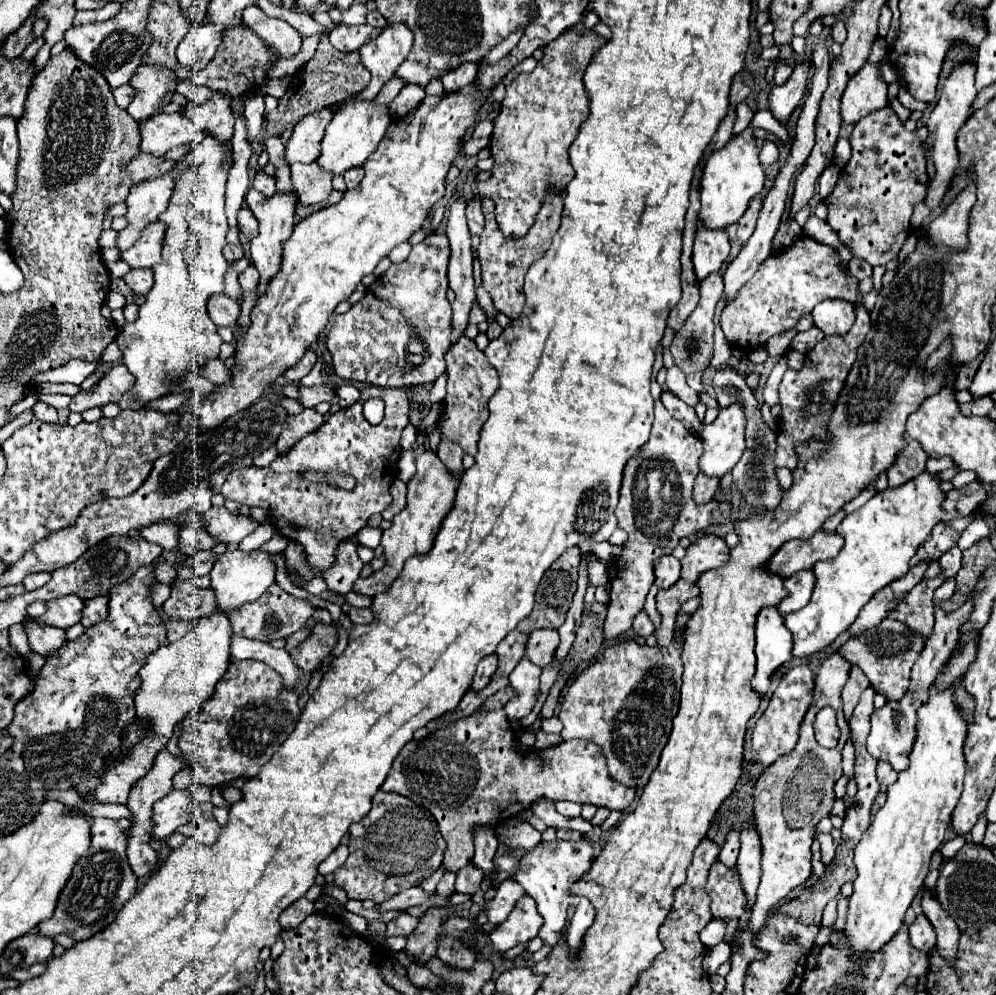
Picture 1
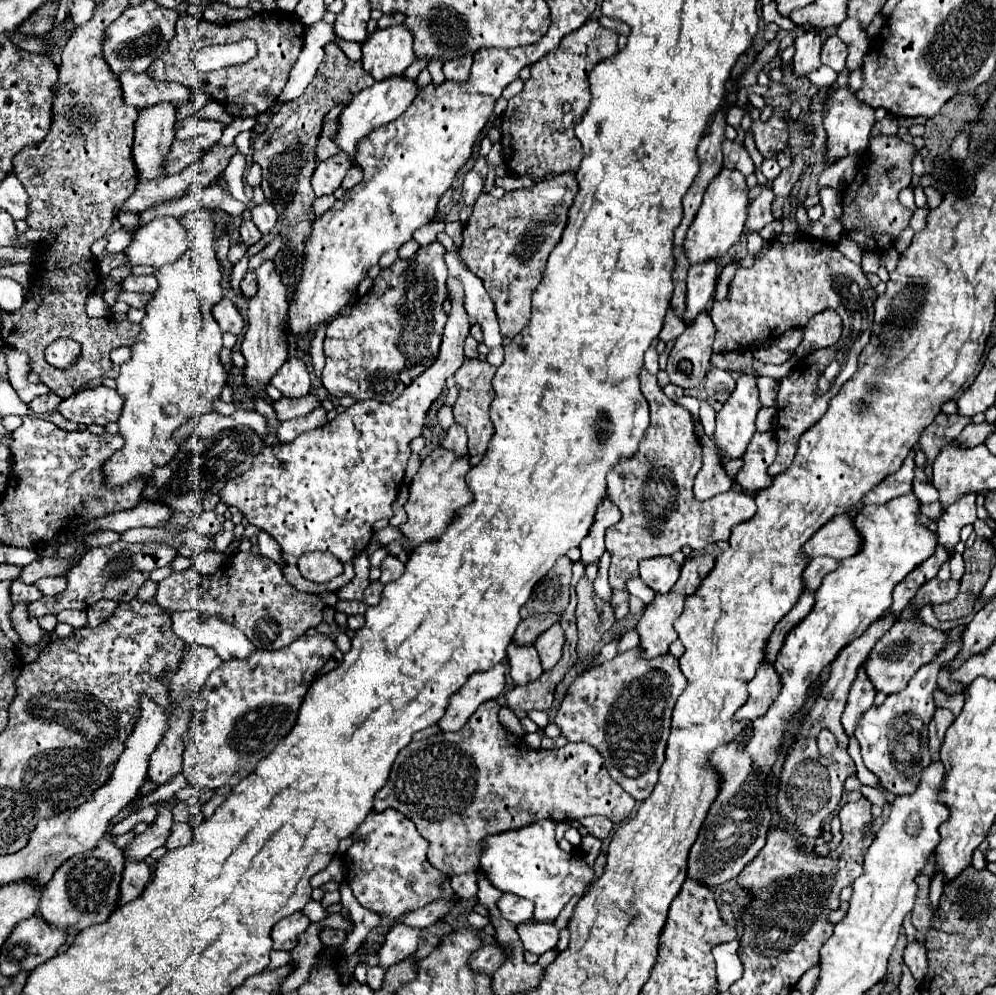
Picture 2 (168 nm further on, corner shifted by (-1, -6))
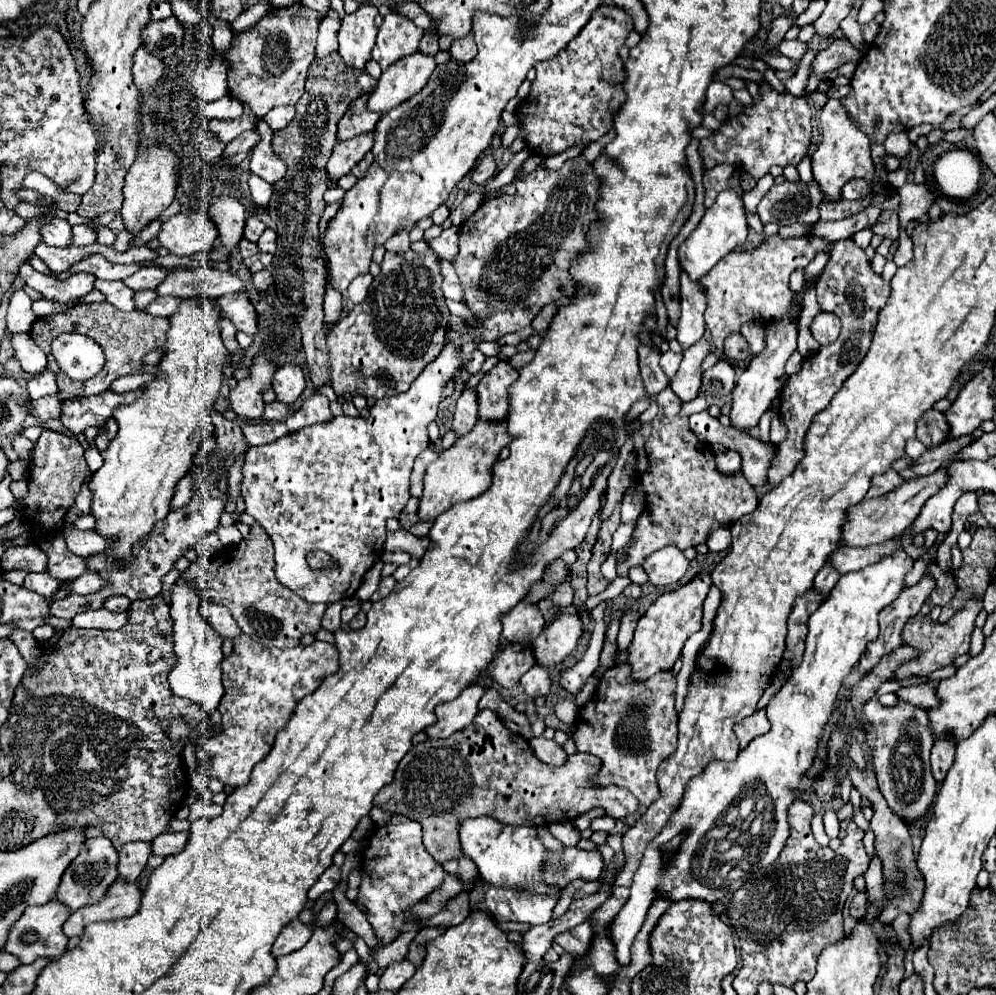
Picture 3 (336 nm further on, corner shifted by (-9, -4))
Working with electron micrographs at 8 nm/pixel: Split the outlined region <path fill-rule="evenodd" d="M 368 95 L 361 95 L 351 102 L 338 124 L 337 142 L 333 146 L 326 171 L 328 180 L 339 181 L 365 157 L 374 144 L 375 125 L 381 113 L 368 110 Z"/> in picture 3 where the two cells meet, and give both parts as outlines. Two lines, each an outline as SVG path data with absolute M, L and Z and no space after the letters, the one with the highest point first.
M361 95L351 102L347 112L338 124L337 142L348 141L353 137L374 131L375 125L381 120L381 113L368 110L368 95Z
M374 131L361 133L348 141L338 141L333 146L326 171L328 180L339 181L344 175L353 170L353 167L365 157L374 144Z

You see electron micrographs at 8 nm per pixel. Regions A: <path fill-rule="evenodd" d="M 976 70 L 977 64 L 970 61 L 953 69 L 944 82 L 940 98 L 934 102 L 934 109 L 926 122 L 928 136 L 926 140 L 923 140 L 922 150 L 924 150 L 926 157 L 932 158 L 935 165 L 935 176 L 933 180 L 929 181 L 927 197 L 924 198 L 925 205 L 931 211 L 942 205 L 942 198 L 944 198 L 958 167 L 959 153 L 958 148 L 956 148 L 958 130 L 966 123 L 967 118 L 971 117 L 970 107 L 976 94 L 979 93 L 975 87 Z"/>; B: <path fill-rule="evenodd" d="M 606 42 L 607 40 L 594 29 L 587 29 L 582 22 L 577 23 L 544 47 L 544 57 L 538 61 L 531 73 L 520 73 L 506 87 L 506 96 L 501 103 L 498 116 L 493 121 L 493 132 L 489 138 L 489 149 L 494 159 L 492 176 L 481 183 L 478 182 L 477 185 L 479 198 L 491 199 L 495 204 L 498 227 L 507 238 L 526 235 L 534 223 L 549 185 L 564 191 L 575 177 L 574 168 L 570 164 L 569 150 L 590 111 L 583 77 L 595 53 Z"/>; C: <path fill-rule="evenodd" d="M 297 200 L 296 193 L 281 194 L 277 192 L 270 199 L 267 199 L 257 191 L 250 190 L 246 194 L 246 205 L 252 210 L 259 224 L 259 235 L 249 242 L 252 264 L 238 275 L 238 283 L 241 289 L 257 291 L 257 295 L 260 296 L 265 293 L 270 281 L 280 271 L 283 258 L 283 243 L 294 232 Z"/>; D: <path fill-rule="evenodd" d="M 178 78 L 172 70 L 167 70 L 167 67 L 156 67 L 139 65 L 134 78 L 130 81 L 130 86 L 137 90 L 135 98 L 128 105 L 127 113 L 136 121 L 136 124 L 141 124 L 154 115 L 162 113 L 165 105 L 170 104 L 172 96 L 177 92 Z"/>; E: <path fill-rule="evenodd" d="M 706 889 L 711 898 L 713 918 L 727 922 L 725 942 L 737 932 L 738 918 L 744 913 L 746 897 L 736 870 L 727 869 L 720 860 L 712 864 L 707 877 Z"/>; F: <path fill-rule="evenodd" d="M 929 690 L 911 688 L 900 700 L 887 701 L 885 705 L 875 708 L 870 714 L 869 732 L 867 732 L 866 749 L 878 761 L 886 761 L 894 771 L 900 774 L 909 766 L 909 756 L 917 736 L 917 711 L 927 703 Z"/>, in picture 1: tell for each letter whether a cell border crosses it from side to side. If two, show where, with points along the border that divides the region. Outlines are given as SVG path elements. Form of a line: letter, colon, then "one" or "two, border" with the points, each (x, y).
A: one
B: one
C: two, border (252, 263), (258, 272), (257, 290)
D: one
E: one
F: one

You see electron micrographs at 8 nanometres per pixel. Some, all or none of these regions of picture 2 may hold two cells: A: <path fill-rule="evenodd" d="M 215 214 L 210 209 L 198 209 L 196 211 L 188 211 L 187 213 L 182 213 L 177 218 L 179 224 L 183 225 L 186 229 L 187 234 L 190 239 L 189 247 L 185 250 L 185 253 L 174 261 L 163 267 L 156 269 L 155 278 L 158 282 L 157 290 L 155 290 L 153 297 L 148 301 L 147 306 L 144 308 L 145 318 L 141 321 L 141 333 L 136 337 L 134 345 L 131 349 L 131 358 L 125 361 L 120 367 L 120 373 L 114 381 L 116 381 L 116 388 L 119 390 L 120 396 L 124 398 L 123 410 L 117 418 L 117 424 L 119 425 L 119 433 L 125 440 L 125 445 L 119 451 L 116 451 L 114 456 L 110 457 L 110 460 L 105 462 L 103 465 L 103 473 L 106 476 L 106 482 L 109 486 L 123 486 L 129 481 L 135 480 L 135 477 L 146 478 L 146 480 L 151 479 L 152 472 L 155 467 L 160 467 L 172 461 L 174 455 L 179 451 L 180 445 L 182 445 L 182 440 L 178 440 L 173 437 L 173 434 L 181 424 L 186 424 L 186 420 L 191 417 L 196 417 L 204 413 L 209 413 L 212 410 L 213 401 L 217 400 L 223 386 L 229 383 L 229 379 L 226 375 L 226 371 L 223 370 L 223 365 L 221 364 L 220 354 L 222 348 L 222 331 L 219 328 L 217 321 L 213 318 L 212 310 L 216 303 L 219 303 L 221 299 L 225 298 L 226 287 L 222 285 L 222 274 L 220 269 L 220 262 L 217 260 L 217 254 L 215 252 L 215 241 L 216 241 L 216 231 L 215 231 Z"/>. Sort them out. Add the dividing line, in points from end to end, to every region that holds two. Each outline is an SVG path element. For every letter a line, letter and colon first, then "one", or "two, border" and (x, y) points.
A: one

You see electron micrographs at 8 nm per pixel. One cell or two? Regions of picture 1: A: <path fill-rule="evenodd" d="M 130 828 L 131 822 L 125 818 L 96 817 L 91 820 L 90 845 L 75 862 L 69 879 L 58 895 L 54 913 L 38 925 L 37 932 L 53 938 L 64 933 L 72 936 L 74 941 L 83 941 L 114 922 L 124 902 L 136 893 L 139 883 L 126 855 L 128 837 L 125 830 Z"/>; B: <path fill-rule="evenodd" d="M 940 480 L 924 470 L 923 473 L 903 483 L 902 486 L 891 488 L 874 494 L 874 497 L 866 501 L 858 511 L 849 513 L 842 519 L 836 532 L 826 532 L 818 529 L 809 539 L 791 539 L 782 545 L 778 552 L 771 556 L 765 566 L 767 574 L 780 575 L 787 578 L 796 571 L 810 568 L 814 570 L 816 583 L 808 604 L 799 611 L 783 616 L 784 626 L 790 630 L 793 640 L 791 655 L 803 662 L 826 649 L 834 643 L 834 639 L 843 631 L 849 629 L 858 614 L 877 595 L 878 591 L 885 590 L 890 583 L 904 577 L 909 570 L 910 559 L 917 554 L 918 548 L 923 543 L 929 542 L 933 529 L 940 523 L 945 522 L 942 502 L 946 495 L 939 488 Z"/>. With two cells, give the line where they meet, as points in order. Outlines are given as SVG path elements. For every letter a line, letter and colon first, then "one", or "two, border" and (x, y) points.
A: one
B: two, border (836, 531), (844, 542), (841, 548), (830, 558), (819, 560), (813, 568)

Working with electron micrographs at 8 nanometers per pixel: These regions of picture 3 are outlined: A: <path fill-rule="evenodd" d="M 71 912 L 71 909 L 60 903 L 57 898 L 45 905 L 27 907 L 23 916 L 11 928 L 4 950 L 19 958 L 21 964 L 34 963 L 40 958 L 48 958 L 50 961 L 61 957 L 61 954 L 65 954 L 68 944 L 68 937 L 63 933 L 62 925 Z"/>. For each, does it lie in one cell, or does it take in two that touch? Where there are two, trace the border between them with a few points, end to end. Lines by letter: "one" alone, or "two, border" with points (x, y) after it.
A: one

